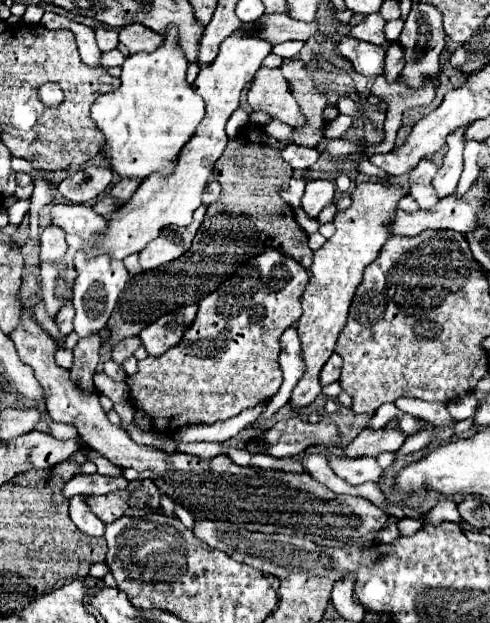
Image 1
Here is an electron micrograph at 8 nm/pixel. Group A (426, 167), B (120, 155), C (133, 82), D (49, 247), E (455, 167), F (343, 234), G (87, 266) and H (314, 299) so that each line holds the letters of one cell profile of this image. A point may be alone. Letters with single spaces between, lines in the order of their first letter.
A
B C
D
E
F H
G

